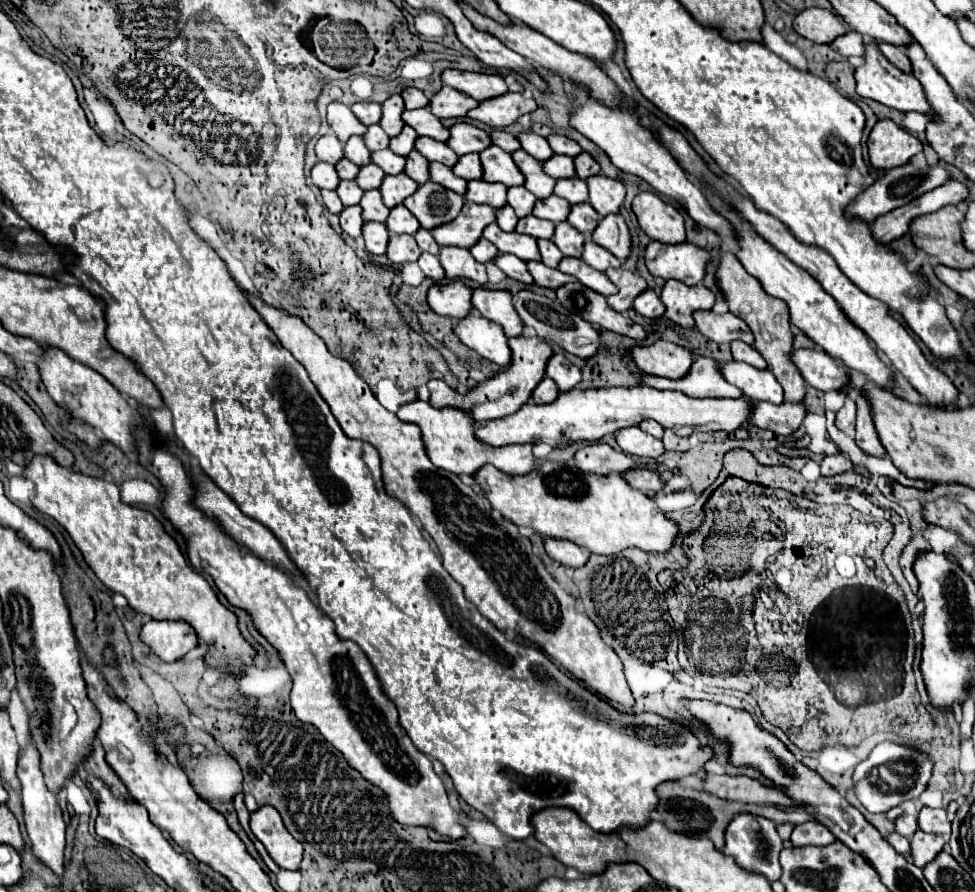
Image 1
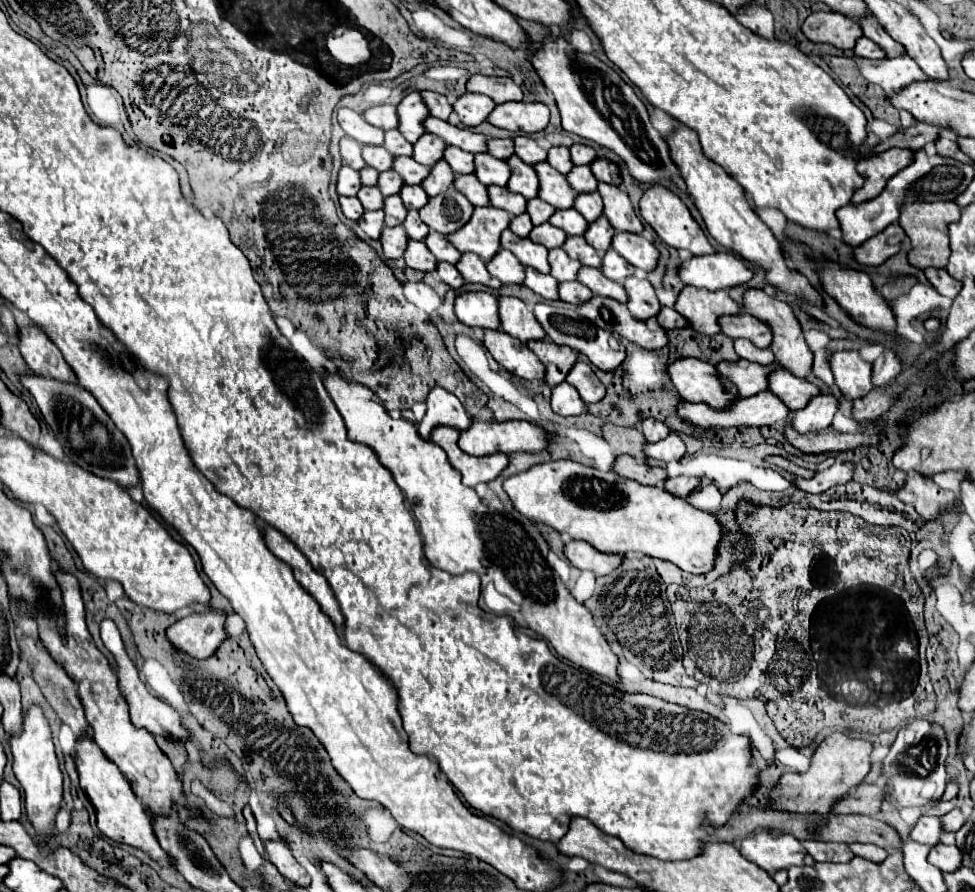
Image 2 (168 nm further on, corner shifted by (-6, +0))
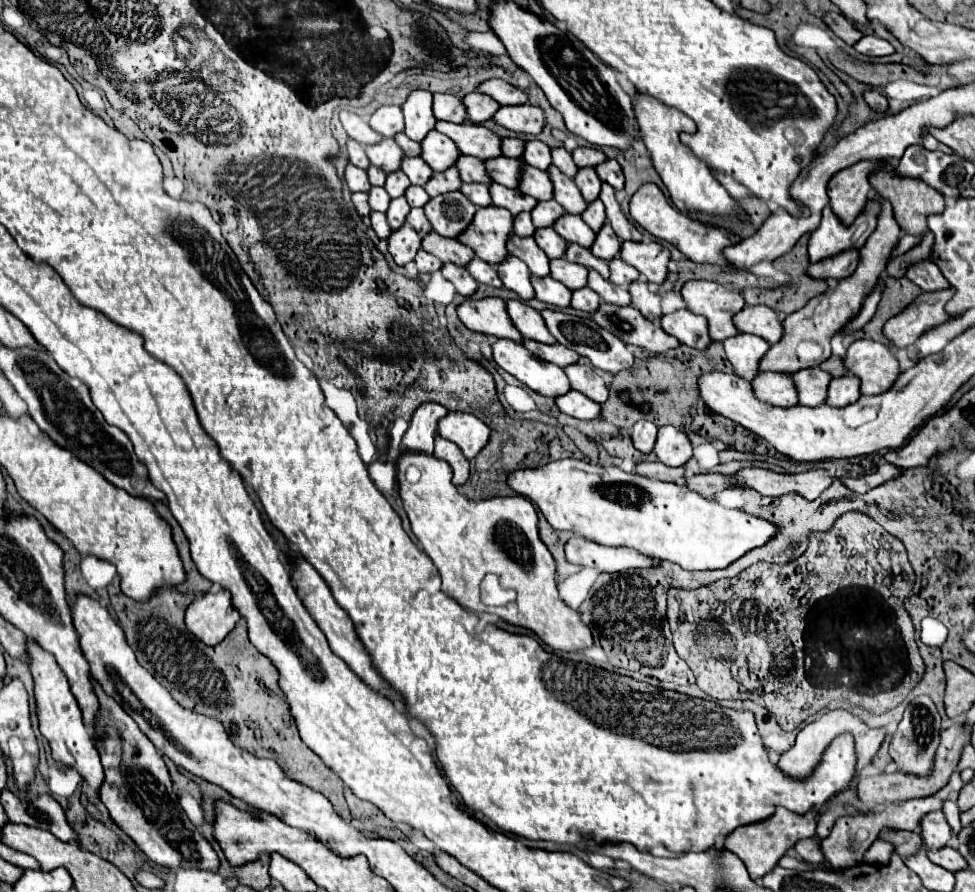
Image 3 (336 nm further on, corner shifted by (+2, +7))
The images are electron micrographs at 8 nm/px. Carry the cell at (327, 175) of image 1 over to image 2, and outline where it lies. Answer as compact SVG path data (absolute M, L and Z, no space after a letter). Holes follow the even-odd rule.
M341 167L339 171L339 181L337 181L337 191L339 195L357 195L357 191L361 189L361 177L359 171L351 169L351 167Z

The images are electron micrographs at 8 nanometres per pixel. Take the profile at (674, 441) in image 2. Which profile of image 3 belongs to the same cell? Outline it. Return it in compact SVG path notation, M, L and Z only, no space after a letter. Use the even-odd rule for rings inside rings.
M661 426L653 452L665 466L683 466L693 454L685 432L673 426Z

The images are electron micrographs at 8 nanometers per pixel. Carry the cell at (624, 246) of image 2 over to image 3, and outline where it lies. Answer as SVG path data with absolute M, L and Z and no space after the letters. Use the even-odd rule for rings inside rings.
M621 242L619 256L647 276L649 282L661 284L667 276L669 250L659 242Z

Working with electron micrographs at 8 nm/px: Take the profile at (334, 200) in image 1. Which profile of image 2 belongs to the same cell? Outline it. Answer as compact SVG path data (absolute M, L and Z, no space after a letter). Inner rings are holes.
M339 197L339 203L341 203L341 209L345 213L345 217L353 219L353 221L359 221L361 215L365 213L361 201L357 197Z

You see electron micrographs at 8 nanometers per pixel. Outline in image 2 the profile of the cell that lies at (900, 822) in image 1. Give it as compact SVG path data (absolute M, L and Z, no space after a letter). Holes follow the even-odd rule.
M921 817L911 831L911 839L935 847L941 841L941 833L943 833L943 823L939 817Z

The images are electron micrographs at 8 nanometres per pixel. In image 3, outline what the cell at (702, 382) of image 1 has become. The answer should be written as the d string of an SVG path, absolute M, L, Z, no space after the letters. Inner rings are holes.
M871 192L871 196L875 196L881 204L883 210L879 214L879 222L875 232L869 236L867 244L861 248L861 260L857 270L849 276L839 280L837 290L827 290L815 298L811 298L801 310L789 314L783 320L783 336L777 344L773 344L767 354L761 358L759 362L759 372L781 372L781 374L791 374L797 372L801 368L813 368L819 366L823 360L827 360L831 356L831 346L829 340L841 332L841 328L849 322L849 318L853 318L863 302L863 296L877 284L879 276L883 274L887 260L891 256L891 250L895 248L899 236L901 236L901 228L897 226L895 218L893 218L893 210L889 206L889 202L885 202L877 192Z

